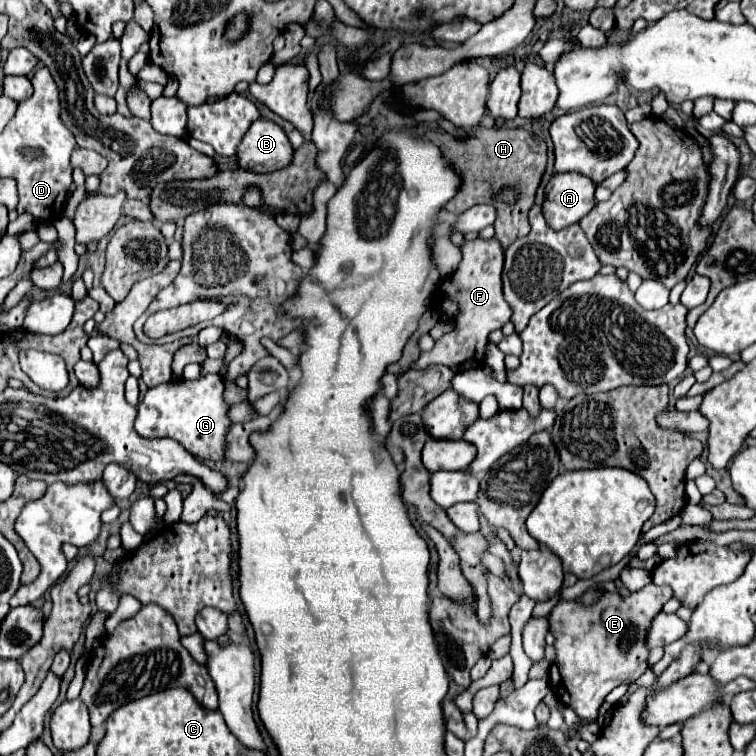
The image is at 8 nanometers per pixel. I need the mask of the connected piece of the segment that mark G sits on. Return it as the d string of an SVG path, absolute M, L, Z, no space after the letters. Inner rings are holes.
M209 373L197 381L181 379L151 387L137 405L135 431L141 437L173 437L197 459L221 461L225 459L227 431L233 425L229 419L231 405L225 401L223 391L225 383L217 373Z

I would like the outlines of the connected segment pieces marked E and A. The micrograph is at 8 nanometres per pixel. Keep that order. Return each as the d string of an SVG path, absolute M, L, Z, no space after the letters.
M647 585L635 593L609 593L597 607L577 607L573 601L561 601L549 615L549 633L555 637L557 659L549 669L549 681L555 697L571 707L585 723L599 717L599 707L607 693L621 683L631 683L647 669L649 649L645 647L645 629L653 615L673 597L669 587Z
M555 173L545 189L543 217L551 229L577 223L595 207L595 185L581 173Z

